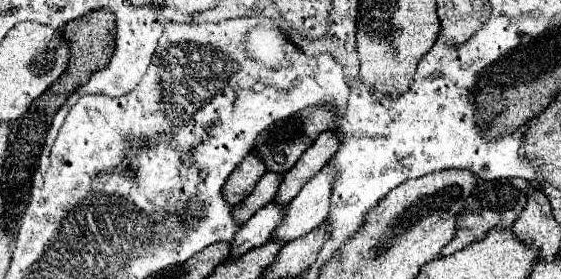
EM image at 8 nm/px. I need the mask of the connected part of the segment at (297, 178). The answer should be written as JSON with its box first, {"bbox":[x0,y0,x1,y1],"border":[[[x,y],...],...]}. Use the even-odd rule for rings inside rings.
{"bbox":[275,131,341,205],"border":[[[323,131],[313,145],[301,155],[301,159],[293,165],[293,169],[289,169],[285,173],[285,179],[279,187],[279,193],[275,197],[275,201],[279,201],[281,205],[291,203],[291,199],[301,191],[301,187],[333,157],[333,153],[339,149],[341,145],[341,133],[337,131]]]}

